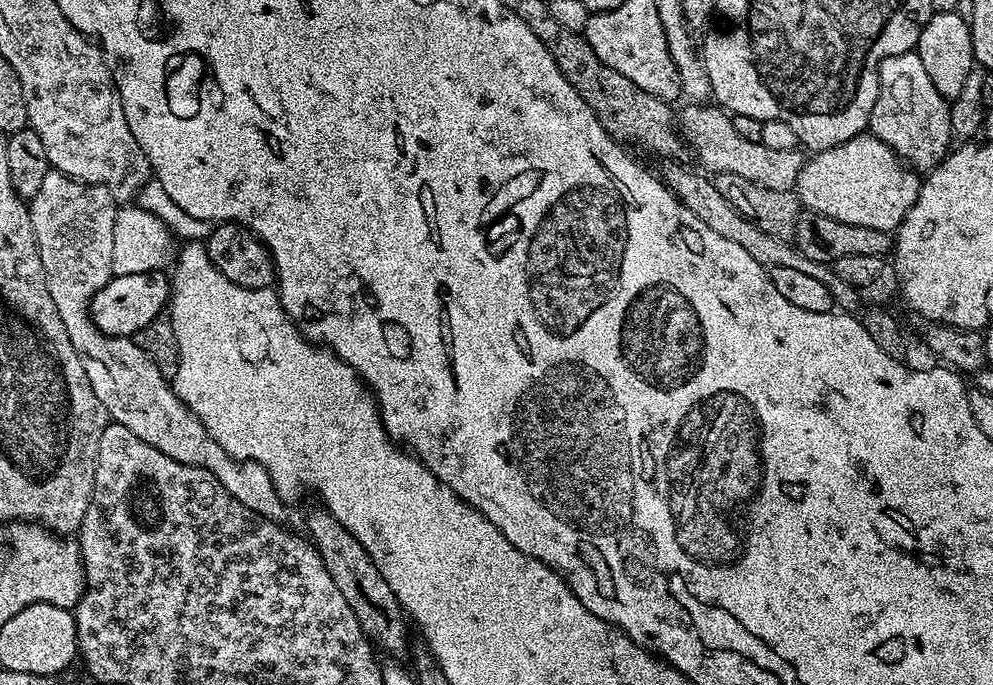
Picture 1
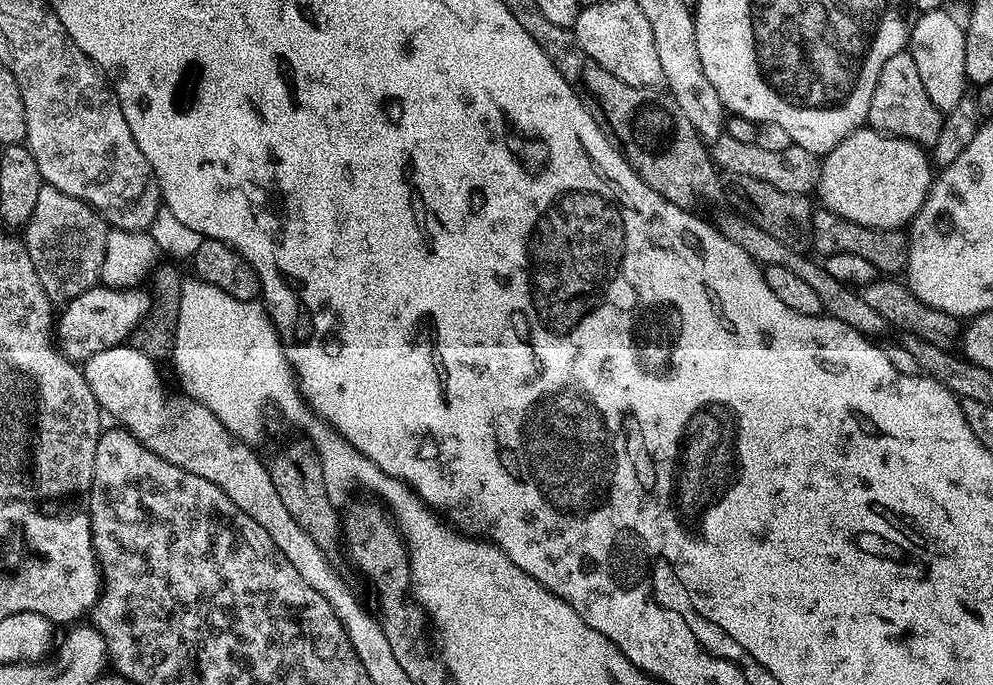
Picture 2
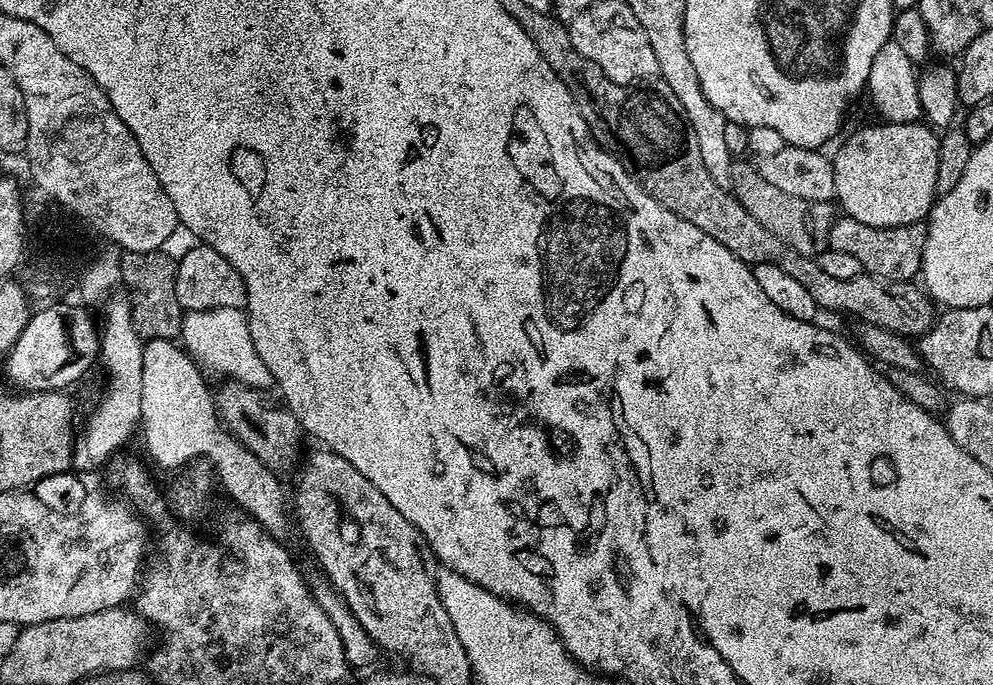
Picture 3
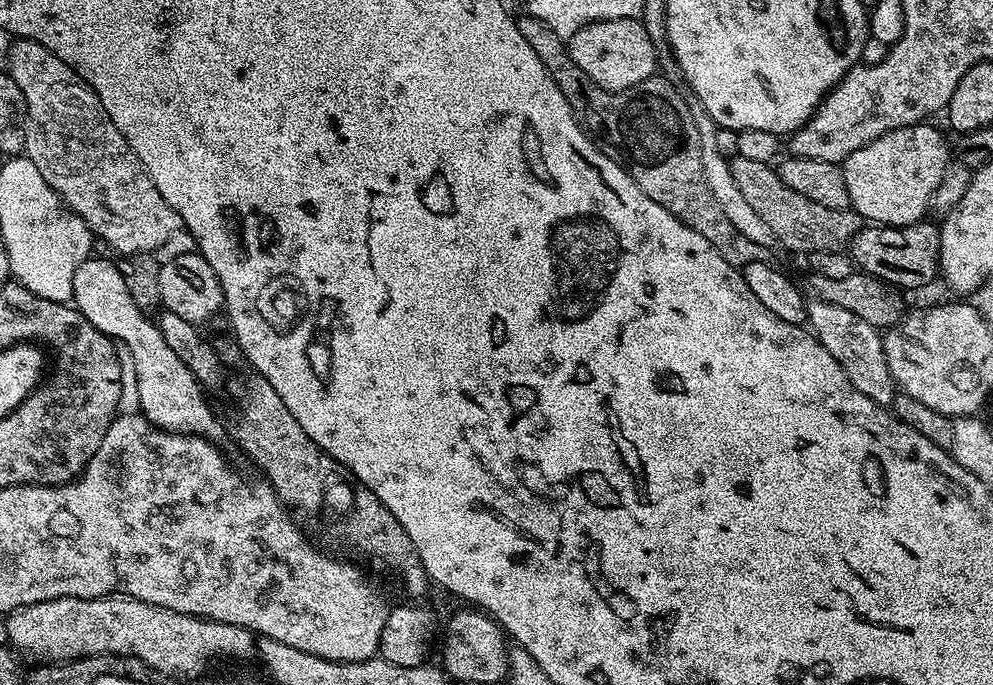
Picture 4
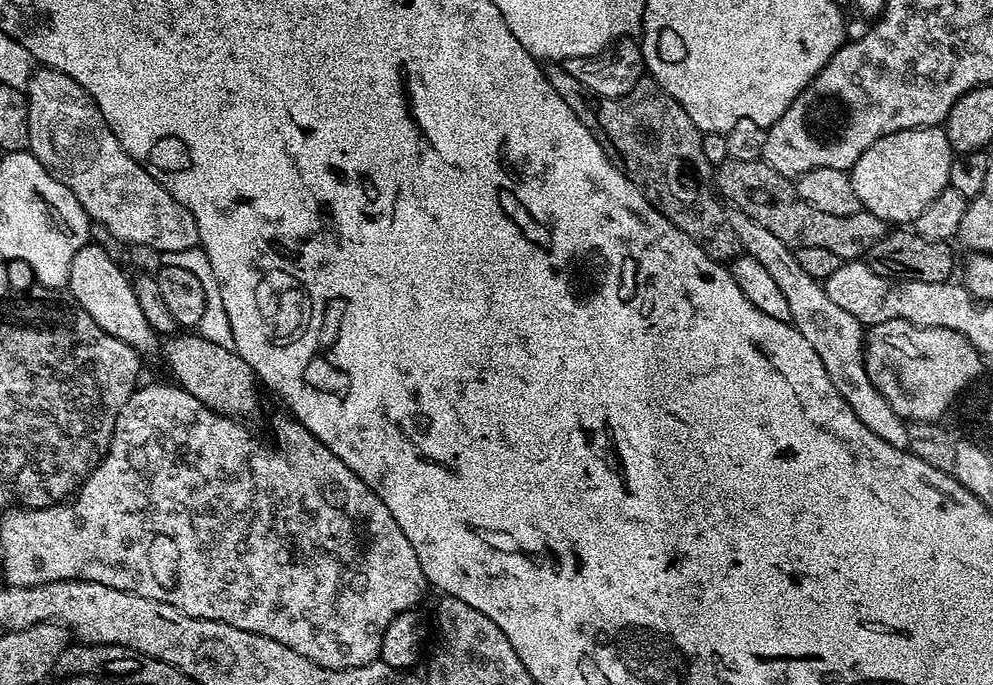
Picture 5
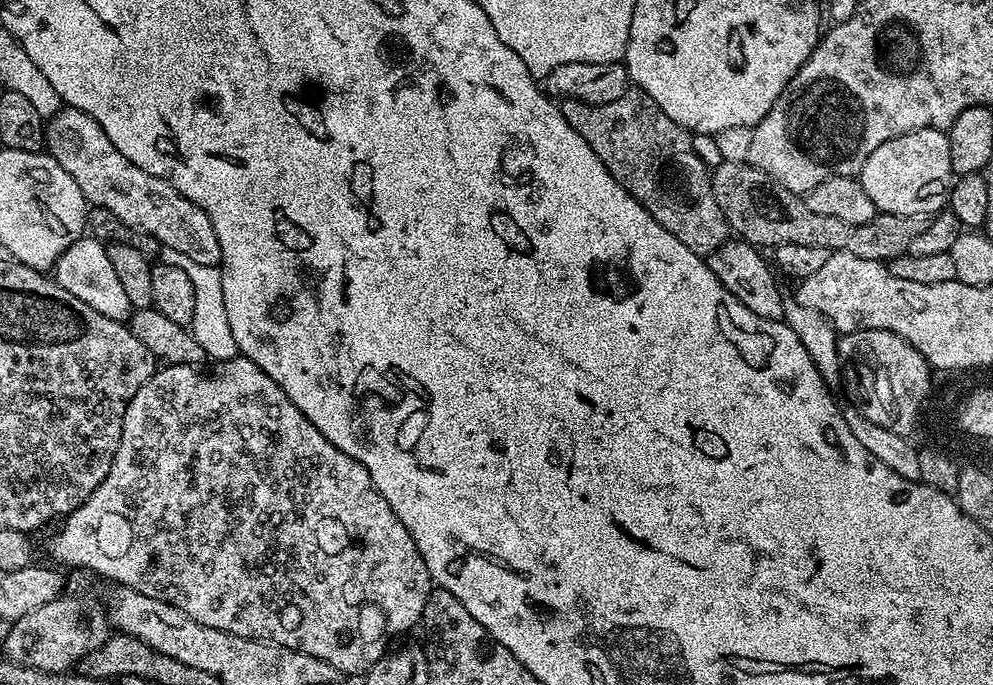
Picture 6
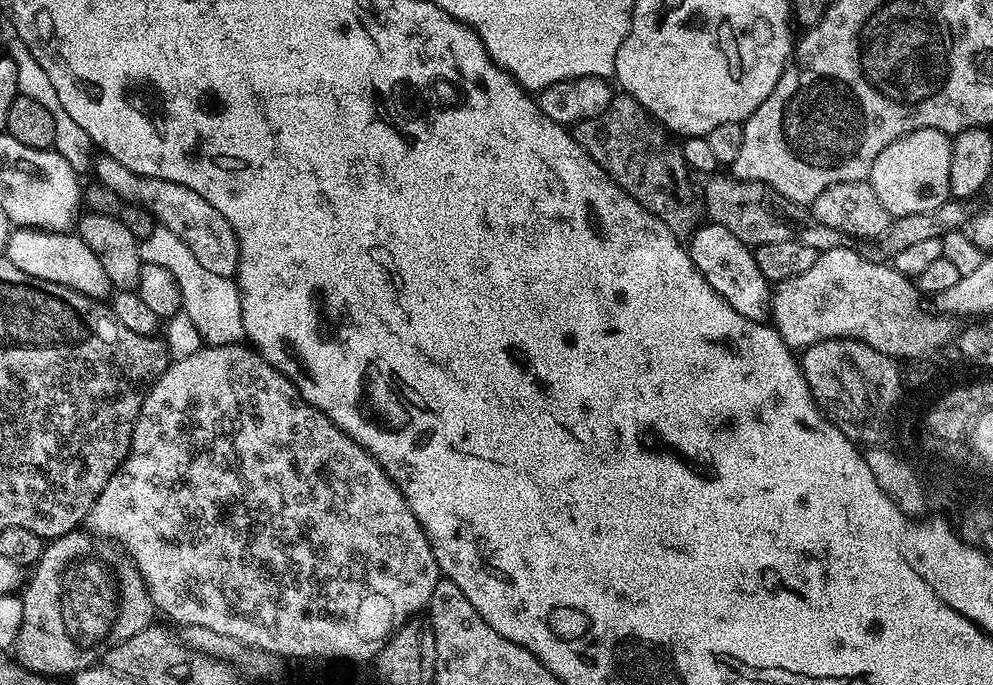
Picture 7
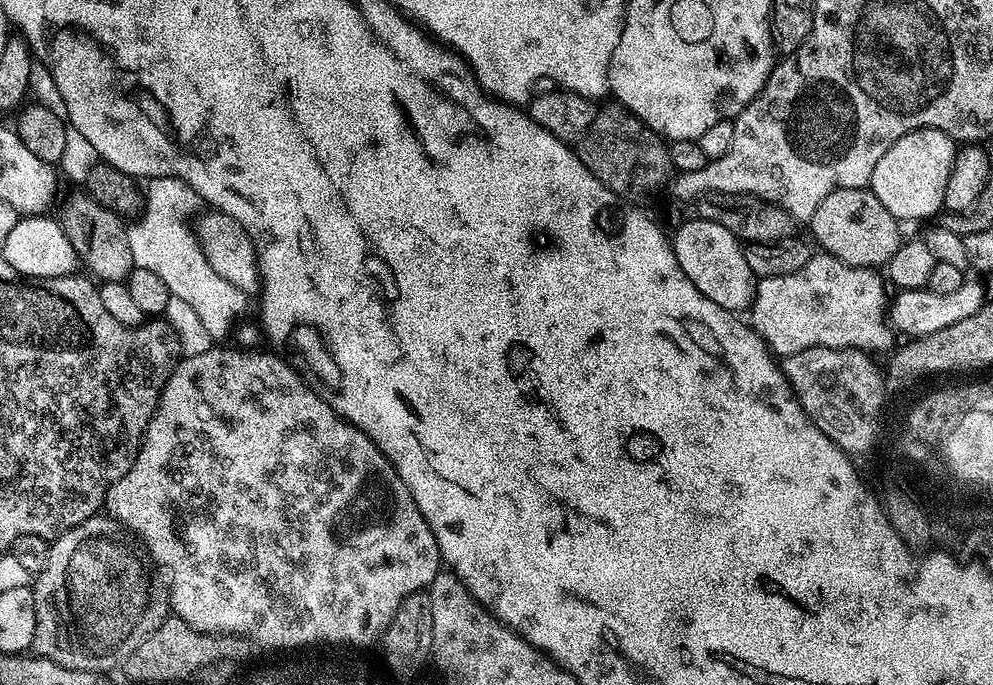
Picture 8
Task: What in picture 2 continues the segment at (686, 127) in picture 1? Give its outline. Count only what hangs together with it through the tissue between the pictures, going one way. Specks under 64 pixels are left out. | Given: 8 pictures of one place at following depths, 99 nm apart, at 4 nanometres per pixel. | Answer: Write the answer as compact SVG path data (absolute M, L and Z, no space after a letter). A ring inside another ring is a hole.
M725 134L714 142L714 160L723 171L725 168L732 172L733 177L759 178L762 182L770 182L770 186L778 186L778 190L789 192L791 196L808 196L820 186L821 157L793 143L786 150L762 150L762 146L756 143L738 142Z

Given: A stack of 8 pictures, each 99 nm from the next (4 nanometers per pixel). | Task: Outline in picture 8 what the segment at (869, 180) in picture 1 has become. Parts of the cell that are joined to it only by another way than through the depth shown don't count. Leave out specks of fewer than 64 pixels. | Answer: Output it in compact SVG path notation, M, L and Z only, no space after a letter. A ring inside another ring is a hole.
M919 128L894 142L874 166L870 190L901 222L924 220L944 208L946 178L958 151L957 141L937 128Z

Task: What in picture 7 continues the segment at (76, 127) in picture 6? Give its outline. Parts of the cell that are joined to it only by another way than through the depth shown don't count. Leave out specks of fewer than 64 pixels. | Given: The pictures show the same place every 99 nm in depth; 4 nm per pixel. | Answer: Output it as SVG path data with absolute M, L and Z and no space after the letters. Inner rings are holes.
M100 154L97 160L95 157L94 172L95 168L95 179L99 183L127 200L129 204L136 204L149 212L159 227L177 236L188 247L202 270L210 270L210 274L219 276L235 277L239 260L236 235L226 218L218 214L218 210L214 210L214 206L210 206L210 202L206 202L202 194L194 194L194 190L169 180L134 174L134 170L126 170L122 162L106 154Z

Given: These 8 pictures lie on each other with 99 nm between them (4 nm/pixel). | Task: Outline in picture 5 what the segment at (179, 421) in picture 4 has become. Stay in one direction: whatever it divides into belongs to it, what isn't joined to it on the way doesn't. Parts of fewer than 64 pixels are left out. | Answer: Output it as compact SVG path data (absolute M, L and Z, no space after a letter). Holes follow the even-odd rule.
M84 244L82 250L74 254L74 262L70 262L67 291L76 299L78 306L82 306L82 310L86 310L86 314L90 314L90 318L102 326L102 330L112 332L114 338L122 338L126 346L141 354L152 352L155 348L157 351L158 334L150 322L146 322L146 314L142 314L138 298L134 298L129 273L97 244Z

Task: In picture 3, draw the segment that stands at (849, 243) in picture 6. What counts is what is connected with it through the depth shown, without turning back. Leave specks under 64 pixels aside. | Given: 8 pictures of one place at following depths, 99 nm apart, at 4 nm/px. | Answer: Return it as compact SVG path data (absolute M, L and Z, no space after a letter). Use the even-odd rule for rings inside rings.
M736 162L732 165L732 183L730 191L736 201L745 208L770 234L782 238L786 246L798 250L798 254L815 257L828 247L830 226L838 215L837 209L831 203L814 202L809 204L802 198L790 198L790 194L782 194L782 190L775 188L771 182L766 182L762 174L756 169L755 163Z

